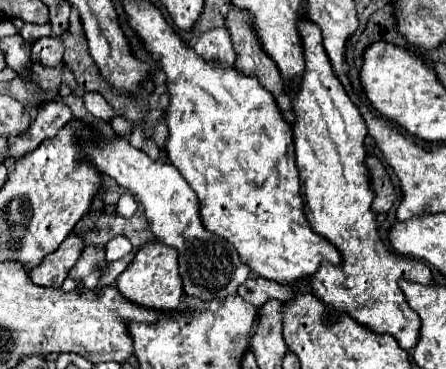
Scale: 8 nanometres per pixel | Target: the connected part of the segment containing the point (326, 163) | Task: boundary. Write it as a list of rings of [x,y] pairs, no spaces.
[[[304,16],[304,20],[298,22],[298,32],[306,66],[296,92],[290,92],[290,86],[284,90],[290,96],[292,112],[296,116],[292,132],[296,166],[300,170],[306,200],[304,212],[310,226],[338,246],[342,254],[340,266],[322,264],[322,268],[310,276],[310,292],[322,302],[332,304],[332,308],[350,314],[370,330],[394,336],[400,346],[410,350],[420,336],[420,316],[408,306],[398,288],[398,278],[430,284],[430,268],[420,260],[390,252],[384,246],[378,234],[376,212],[372,210],[376,194],[370,186],[370,172],[366,168],[366,122],[332,70],[318,24]]]

